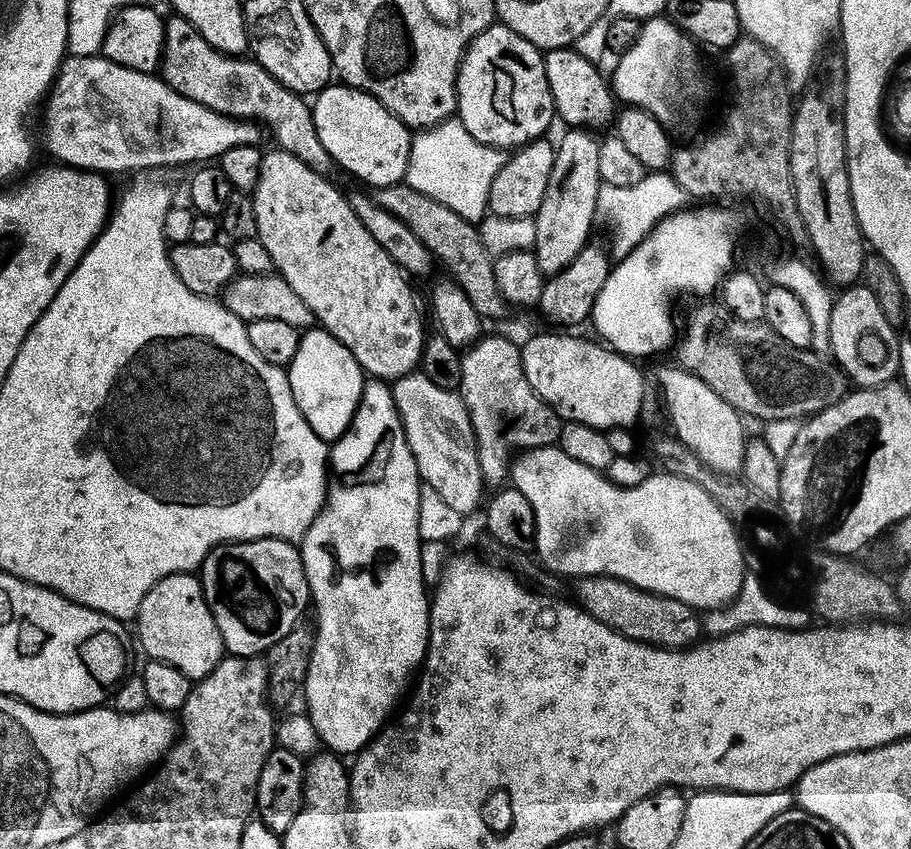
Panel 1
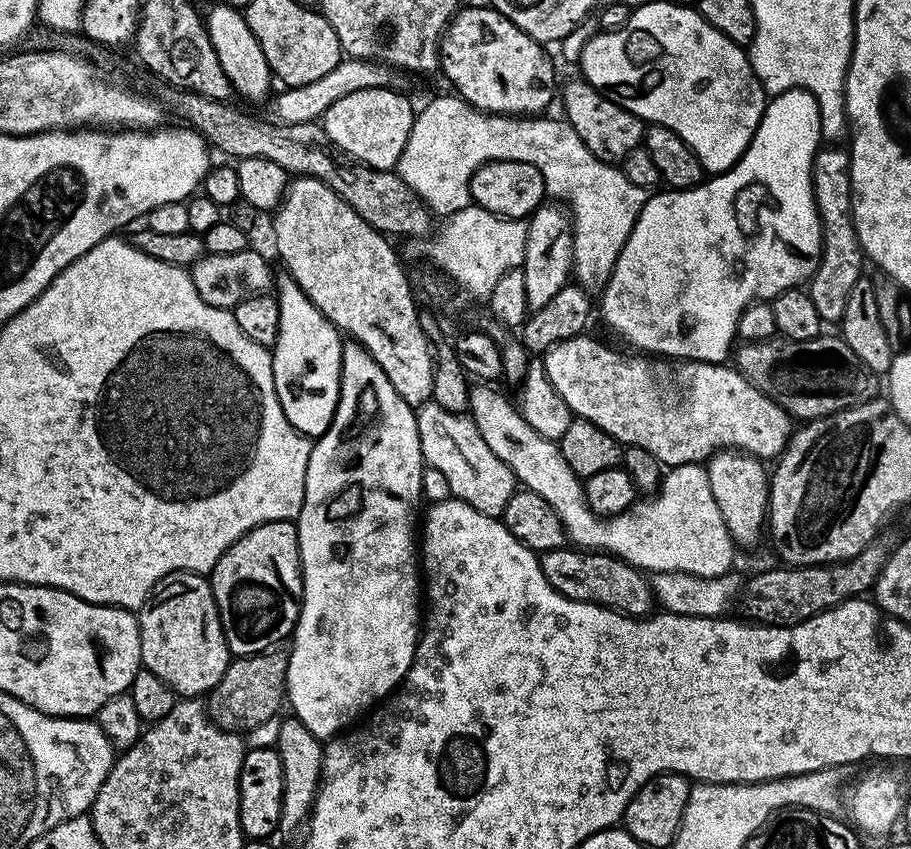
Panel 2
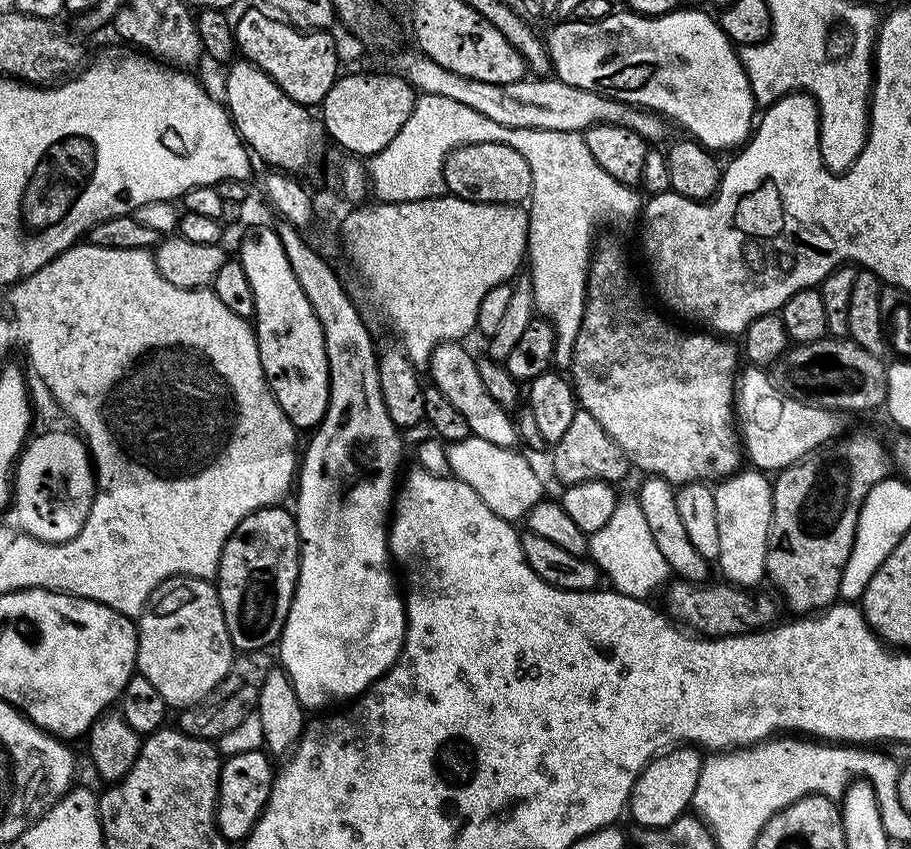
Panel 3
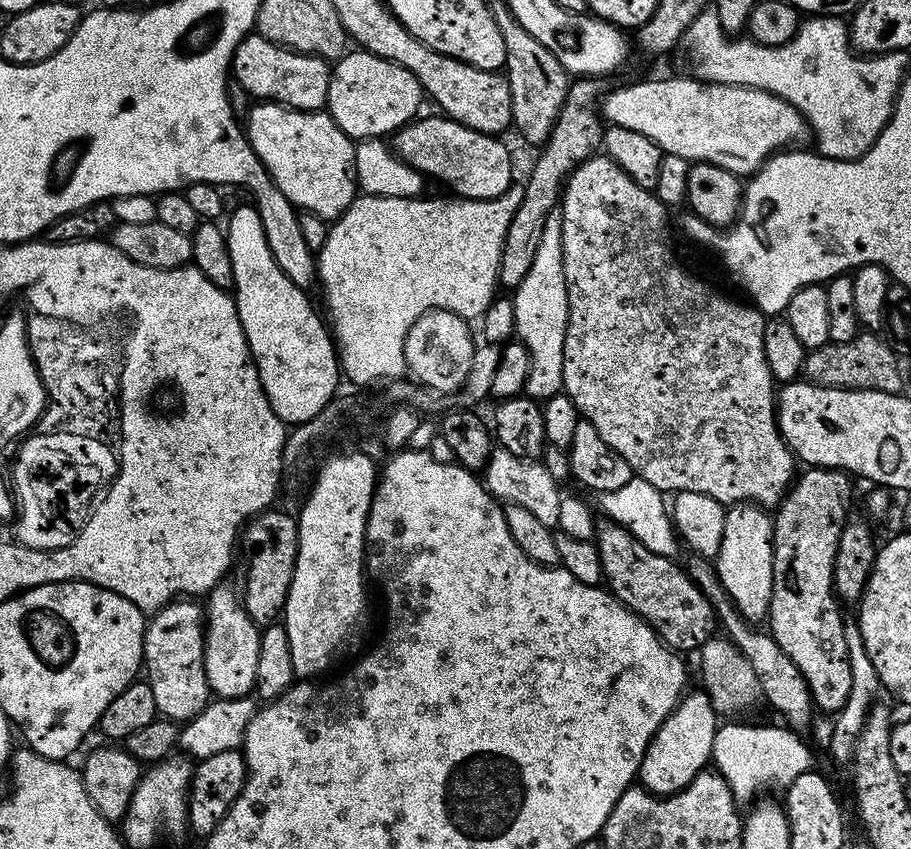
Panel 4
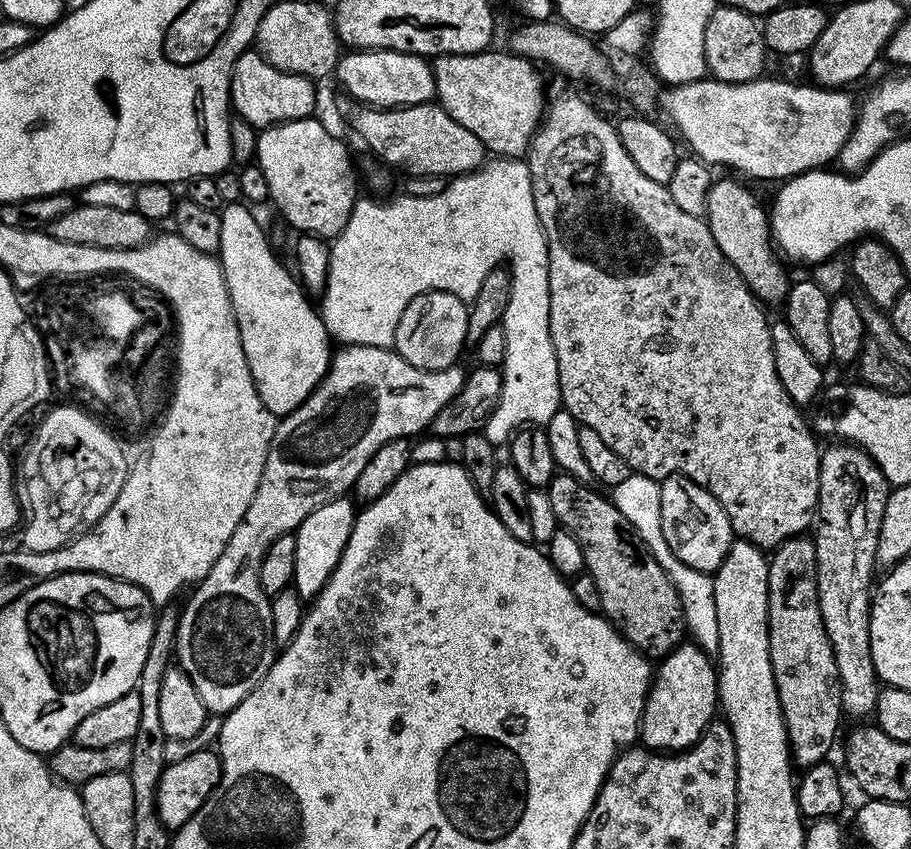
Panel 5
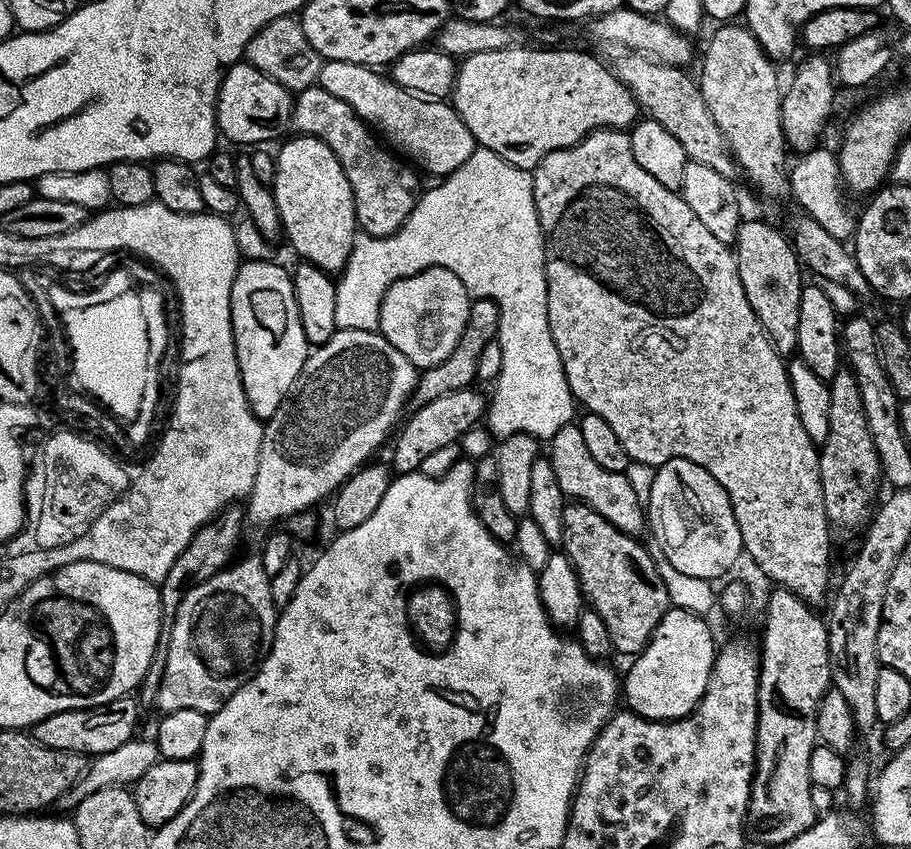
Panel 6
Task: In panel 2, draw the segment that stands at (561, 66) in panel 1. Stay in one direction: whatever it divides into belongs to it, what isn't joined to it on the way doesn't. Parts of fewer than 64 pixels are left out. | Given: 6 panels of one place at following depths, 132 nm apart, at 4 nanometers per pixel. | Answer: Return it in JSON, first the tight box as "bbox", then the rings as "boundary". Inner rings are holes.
{"bbox":[558,78,645,166],"boundary":[[[583,78],[563,81],[558,100],[564,103],[563,119],[578,133],[578,138],[586,142],[586,150],[594,154],[602,162],[616,166],[630,154],[630,150],[641,147],[644,143],[645,121],[639,120],[630,110],[626,110],[618,102],[602,95],[594,86],[590,86]]]}

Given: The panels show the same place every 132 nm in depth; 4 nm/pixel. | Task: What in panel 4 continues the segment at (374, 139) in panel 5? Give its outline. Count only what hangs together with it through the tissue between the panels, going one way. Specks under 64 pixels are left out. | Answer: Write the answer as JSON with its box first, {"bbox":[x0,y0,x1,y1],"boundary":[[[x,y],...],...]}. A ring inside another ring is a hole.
{"bbox":[394,114,513,200],"boundary":[[[443,114],[435,115],[421,115],[395,132],[394,151],[405,164],[416,168],[425,177],[431,178],[433,176],[436,180],[445,180],[456,191],[453,193],[465,200],[493,200],[502,195],[508,188],[513,187],[512,156],[508,153],[507,146],[500,141],[503,139],[488,136],[484,132],[462,126],[458,121],[450,120]]]}

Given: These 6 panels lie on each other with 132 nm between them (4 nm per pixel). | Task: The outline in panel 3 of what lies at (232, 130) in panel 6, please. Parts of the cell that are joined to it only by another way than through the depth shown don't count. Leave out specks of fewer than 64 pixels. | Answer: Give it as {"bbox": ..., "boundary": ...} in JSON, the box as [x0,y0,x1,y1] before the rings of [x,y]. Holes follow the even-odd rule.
{"bbox":[234,6,341,106],"boundary":[[[260,6],[248,8],[240,17],[235,17],[234,31],[239,55],[249,60],[256,68],[262,69],[286,95],[294,98],[294,102],[305,106],[323,105],[326,94],[330,94],[330,86],[334,86],[341,71],[340,56],[336,53],[336,40],[331,36],[333,34],[331,31],[305,32],[289,24],[287,20],[269,14]]]}

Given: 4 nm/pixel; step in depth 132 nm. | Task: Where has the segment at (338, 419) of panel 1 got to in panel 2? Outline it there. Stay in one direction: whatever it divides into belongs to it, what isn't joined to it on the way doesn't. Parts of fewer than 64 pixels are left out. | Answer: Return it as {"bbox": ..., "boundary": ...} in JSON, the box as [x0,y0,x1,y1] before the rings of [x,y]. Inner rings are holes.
{"bbox":[270,274,345,438],"boundary":[[[280,274],[275,277],[274,295],[278,302],[278,338],[270,350],[274,390],[290,426],[304,436],[315,438],[330,426],[338,406],[345,341],[340,329],[321,314],[310,298],[306,298],[292,276]]]}

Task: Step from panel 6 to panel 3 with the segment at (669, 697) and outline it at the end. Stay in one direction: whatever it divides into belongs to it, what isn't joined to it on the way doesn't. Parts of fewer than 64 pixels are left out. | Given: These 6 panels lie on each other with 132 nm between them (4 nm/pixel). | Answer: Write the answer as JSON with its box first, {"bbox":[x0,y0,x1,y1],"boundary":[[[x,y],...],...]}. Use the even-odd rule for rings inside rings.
{"bbox":[627,746,704,828],"boundary":[[[676,746],[653,756],[632,784],[627,815],[632,815],[641,828],[665,828],[673,824],[692,808],[694,790],[698,790],[698,774],[702,774],[704,761],[701,749],[696,746]]]}

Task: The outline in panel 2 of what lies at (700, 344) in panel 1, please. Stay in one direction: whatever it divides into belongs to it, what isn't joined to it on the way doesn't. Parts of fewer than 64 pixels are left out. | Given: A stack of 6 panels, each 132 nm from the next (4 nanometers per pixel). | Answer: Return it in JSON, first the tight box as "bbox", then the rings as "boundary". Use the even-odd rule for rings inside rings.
{"bbox":[734,334,882,422],"boundary":[[[821,334],[818,338],[806,342],[773,338],[759,340],[753,344],[741,343],[734,352],[734,366],[753,386],[762,390],[762,394],[766,394],[778,406],[785,408],[789,416],[800,422],[815,422],[823,416],[875,400],[879,393],[876,391],[879,388],[881,391],[882,388],[878,373],[864,365],[862,358],[858,358],[858,354],[854,354],[854,350],[850,350],[848,343],[839,335]]]}

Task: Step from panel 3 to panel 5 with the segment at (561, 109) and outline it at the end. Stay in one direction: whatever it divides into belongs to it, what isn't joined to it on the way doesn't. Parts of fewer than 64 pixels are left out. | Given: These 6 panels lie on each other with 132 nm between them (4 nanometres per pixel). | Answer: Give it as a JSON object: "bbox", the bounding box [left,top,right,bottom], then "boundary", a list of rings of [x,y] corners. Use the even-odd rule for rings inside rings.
{"bbox":[662,78,858,182],"boundary":[[[705,78],[689,84],[677,84],[669,87],[662,98],[662,108],[668,111],[672,119],[671,127],[678,133],[679,139],[693,148],[695,155],[709,166],[725,164],[728,168],[737,168],[748,176],[758,180],[776,180],[783,182],[804,172],[814,172],[839,157],[842,146],[850,138],[856,126],[858,115],[857,101],[847,96],[847,91],[822,88],[815,83],[791,84],[788,80],[768,80],[761,78],[727,84],[721,80]]]}

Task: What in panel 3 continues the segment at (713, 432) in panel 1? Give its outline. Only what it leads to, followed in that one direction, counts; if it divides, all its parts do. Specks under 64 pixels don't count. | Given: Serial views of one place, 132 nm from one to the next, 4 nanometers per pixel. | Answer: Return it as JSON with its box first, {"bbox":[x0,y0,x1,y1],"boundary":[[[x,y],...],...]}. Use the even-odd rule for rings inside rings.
{"bbox":[712,470,773,590],"boundary":[[[741,470],[732,476],[724,477],[723,480],[719,481],[719,483],[712,488],[712,493],[714,494],[714,515],[718,517],[718,538],[720,539],[718,542],[718,550],[720,551],[718,565],[720,564],[721,570],[724,571],[723,579],[727,581],[727,583],[752,590],[757,587],[755,584],[758,583],[760,579],[762,581],[765,579],[766,554],[768,553],[768,539],[770,538],[770,526],[772,525],[772,485],[773,481],[759,470]]]}

